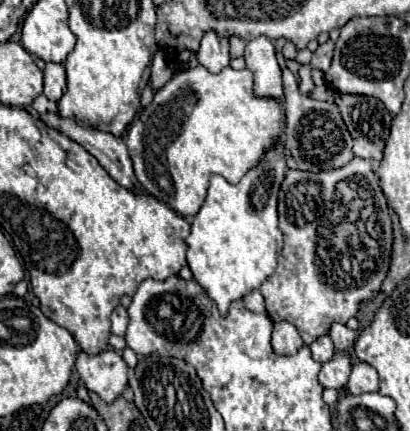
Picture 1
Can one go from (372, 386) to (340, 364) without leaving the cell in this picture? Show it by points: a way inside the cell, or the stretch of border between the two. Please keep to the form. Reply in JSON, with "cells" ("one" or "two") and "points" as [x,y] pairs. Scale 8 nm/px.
{"cells":"two","points":[[345,392],[352,371],[354,360]]}

